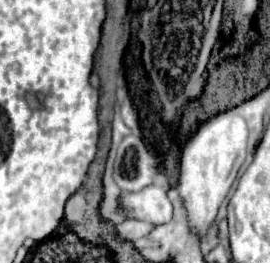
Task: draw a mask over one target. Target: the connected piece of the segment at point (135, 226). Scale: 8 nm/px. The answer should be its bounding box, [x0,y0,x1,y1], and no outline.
[116,219,154,241]

